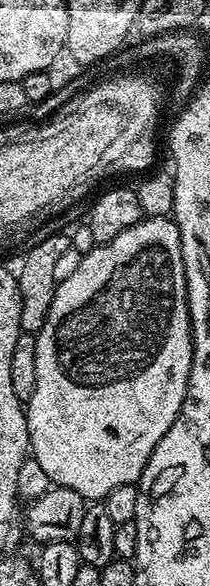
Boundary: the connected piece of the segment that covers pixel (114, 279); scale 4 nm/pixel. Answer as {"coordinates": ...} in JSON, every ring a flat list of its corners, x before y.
{"coordinates":[[144,217,130,229,118,233,109,243,102,243,91,248,80,259,80,264,61,278,56,284,54,301,48,310,46,321,36,335,36,384,34,397,26,404,28,416,28,445,31,458,42,465,43,472,52,485,74,489,86,501,102,501,110,489,118,485,139,484,140,474,150,461,150,453,166,437,166,429,174,425,178,413,184,404,188,378,192,368,192,318,188,312,188,286,184,276,184,262,180,248,180,234,175,218]]}

